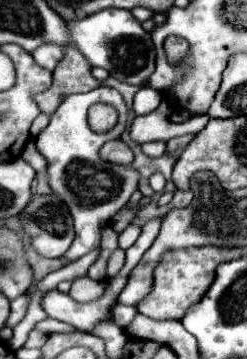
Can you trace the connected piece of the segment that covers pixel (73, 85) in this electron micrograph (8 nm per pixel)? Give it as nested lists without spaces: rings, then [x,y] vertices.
[[[68,48],[64,50],[62,62],[54,70],[52,86],[36,96],[36,104],[40,112],[52,114],[66,96],[74,92],[88,92],[98,86],[100,82],[92,78],[90,64],[86,62],[86,58],[82,58],[76,48]]]

